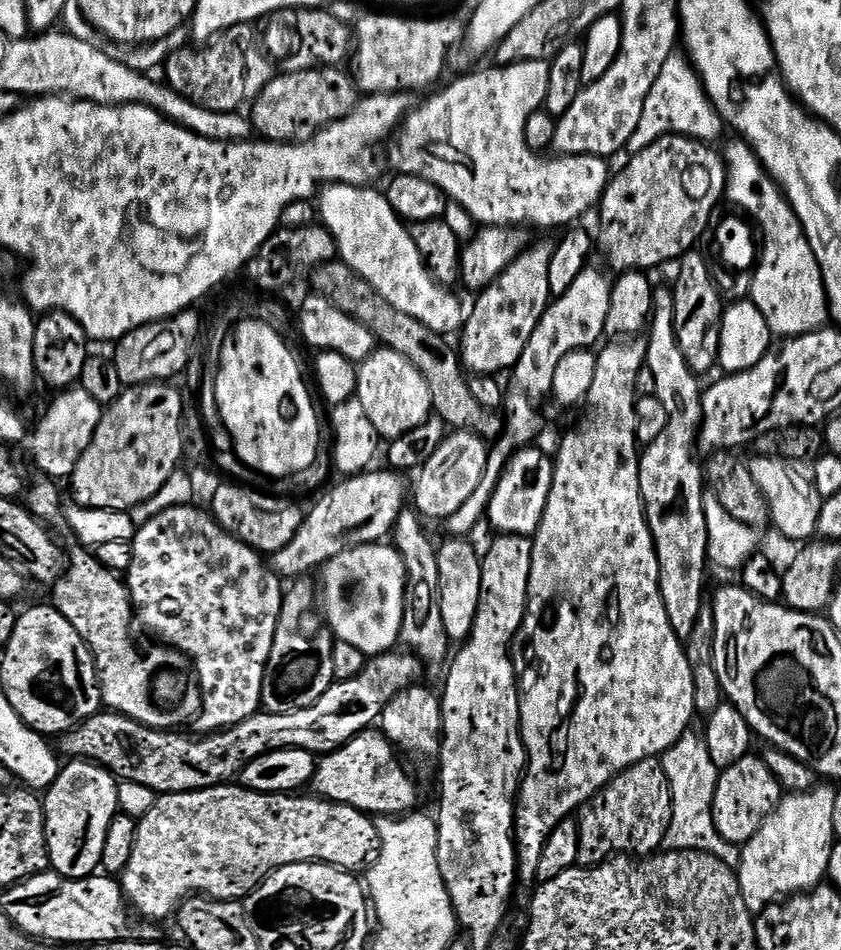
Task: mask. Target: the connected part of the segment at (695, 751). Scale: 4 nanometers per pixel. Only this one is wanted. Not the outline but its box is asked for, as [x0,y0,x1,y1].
[659,730,741,870]

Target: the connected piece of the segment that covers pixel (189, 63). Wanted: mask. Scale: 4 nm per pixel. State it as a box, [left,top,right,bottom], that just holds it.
[164,24,274,112]

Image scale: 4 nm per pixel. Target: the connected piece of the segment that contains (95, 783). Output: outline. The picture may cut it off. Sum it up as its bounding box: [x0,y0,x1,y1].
[42,759,120,880]

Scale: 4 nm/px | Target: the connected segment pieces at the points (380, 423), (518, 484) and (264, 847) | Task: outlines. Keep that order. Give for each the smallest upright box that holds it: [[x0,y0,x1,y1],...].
[[354,346,433,442],[486,446,556,536],[122,783,380,920]]

